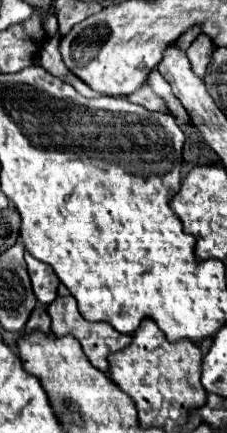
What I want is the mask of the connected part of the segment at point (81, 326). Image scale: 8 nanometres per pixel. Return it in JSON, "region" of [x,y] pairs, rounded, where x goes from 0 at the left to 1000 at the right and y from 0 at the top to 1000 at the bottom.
{"region":[[[286,681],[286,686],[251,686],[233,700],[207,704],[207,723],[225,732],[225,769],[242,778],[286,778],[286,774],[313,774],[330,778],[357,801],[366,801],[366,815],[383,820],[383,829],[401,834],[401,843],[436,857],[480,857],[480,834],[471,834],[471,820],[498,815],[498,811],[524,811],[542,801],[559,801],[577,792],[577,774],[551,774],[551,769],[524,769],[515,760],[489,760],[480,746],[463,741],[436,741],[436,746],[410,746],[410,741],[383,741],[357,732],[357,723],[339,718],[339,695],[322,681]]]}

